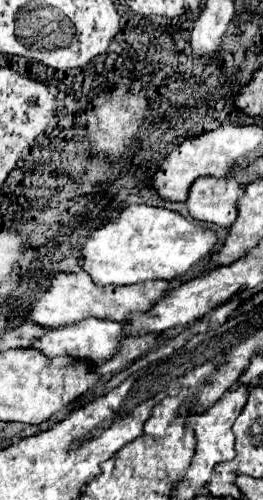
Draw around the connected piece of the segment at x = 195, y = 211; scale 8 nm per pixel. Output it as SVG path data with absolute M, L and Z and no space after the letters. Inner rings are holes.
M197 178L189 188L185 204L191 218L229 228L237 216L235 200L239 192L243 192L243 186L233 178Z

